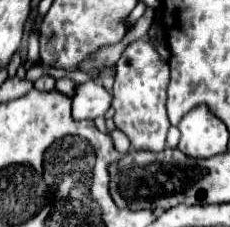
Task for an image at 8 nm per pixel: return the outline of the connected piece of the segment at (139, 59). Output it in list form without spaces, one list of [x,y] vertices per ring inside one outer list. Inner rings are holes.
[[[136,40],[132,42],[122,58],[116,62],[116,82],[114,82],[114,102],[112,108],[116,110],[114,114],[114,124],[130,138],[132,148],[134,150],[152,150],[152,152],[160,152],[162,146],[166,146],[166,134],[170,128],[168,116],[166,116],[166,88],[168,88],[168,78],[170,78],[170,70],[168,64],[160,60],[154,44],[150,40]]]

